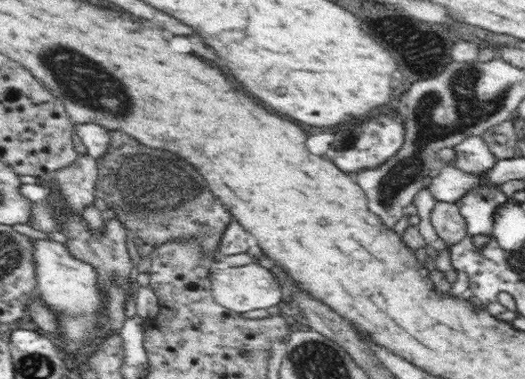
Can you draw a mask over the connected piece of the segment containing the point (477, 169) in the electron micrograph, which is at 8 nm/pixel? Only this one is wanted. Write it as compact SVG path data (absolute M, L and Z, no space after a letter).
M482 136L466 137L453 149L457 157L452 165L471 175L483 175L497 161Z

